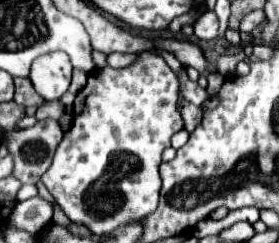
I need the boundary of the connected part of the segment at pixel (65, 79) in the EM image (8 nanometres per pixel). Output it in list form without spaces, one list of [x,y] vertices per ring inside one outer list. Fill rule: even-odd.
[[[55,51],[55,53],[45,53],[33,61],[29,79],[35,91],[49,101],[49,99],[59,99],[69,89],[71,71],[73,65],[69,57],[63,51]]]

